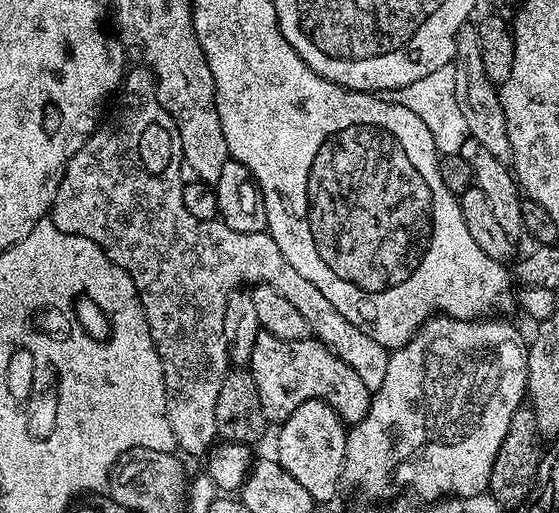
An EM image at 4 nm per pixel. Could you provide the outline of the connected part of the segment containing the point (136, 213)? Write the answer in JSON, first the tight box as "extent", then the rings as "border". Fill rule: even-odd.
{"extent":[50,67,389,457],"border":[[[135,67],[125,71],[115,97],[116,113],[97,127],[82,150],[78,150],[78,154],[74,154],[74,158],[70,158],[64,168],[62,182],[50,209],[50,219],[60,232],[90,238],[107,254],[110,262],[122,266],[130,274],[146,314],[158,358],[162,362],[166,414],[176,439],[176,448],[185,457],[203,457],[217,443],[214,406],[218,402],[218,390],[222,390],[224,375],[230,367],[224,337],[226,300],[241,286],[268,284],[278,289],[282,298],[290,298],[302,318],[306,318],[315,339],[323,342],[338,358],[342,358],[350,370],[355,370],[358,378],[362,378],[368,388],[380,388],[386,379],[389,349],[374,342],[374,338],[366,338],[358,326],[346,322],[346,318],[342,318],[342,314],[330,306],[322,290],[318,290],[314,282],[302,278],[302,274],[298,274],[298,270],[286,262],[282,250],[278,250],[278,242],[274,242],[268,231],[238,234],[238,230],[230,230],[230,226],[226,226],[219,218],[199,220],[190,214],[190,210],[186,210],[182,202],[184,183],[180,177],[180,165],[184,155],[182,138],[178,138],[178,126],[158,102],[156,79],[150,69]]]}

